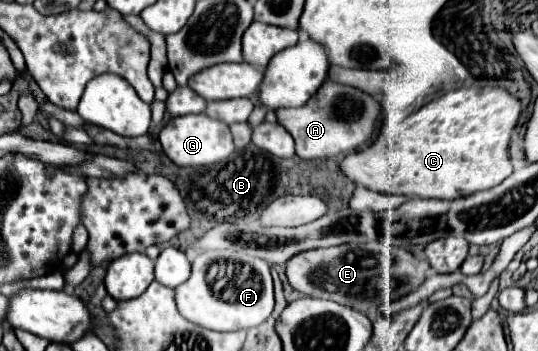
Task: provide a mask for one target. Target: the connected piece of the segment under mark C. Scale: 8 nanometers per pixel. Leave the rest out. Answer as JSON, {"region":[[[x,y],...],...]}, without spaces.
{"region":[[[457,88],[427,102],[417,112],[407,116],[401,122],[401,130],[393,128],[393,132],[387,134],[387,126],[383,126],[379,138],[371,146],[343,158],[341,170],[353,184],[385,194],[455,200],[459,196],[469,196],[475,190],[489,190],[513,172],[507,156],[507,144],[519,114],[519,100],[503,88]]]}

